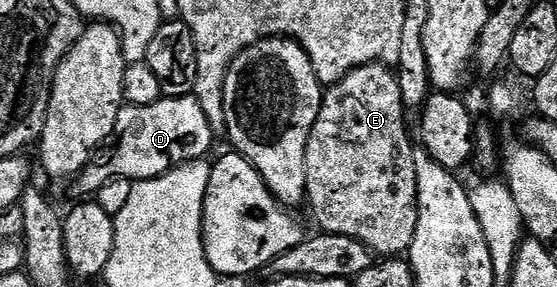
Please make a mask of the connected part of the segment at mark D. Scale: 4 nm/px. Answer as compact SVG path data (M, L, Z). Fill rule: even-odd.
M192 95L189 97L164 97L152 105L128 105L117 115L115 131L109 140L84 166L73 185L79 195L98 194L105 183L116 177L126 177L128 181L144 181L150 177L160 177L190 161L202 161L211 149L213 134L201 103Z

